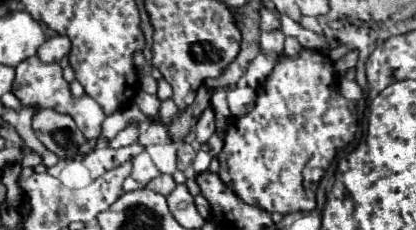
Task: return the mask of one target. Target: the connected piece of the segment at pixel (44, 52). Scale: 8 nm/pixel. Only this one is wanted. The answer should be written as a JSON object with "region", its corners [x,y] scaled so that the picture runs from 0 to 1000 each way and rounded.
{"region":[[[130,152],[96,196],[87,239],[101,274],[139,274],[163,230],[168,230],[168,170],[154,152]]]}

